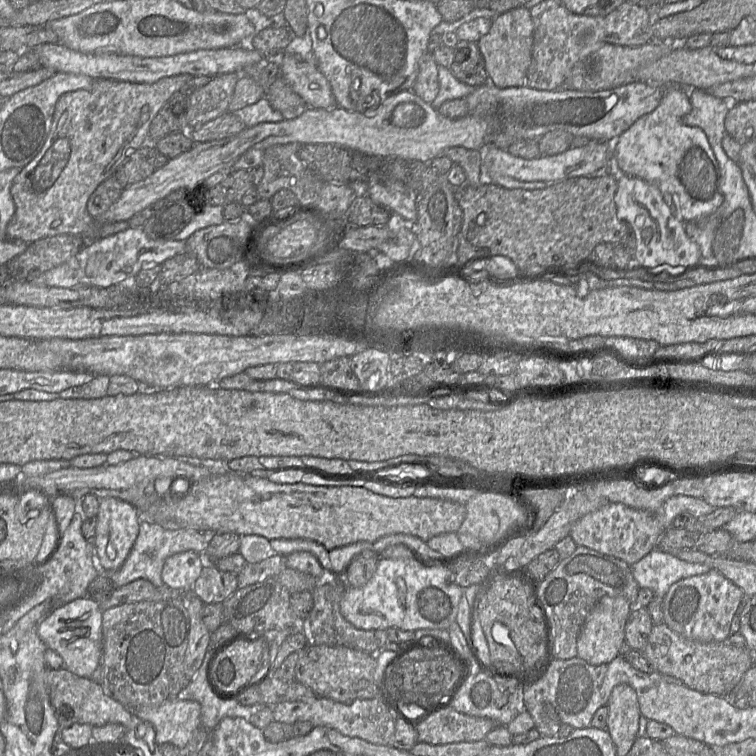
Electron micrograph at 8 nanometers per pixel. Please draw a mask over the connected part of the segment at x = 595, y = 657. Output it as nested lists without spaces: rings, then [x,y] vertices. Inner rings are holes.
[[[602,597],[588,614],[577,639],[577,656],[588,664],[598,666],[611,662],[619,655],[625,640],[625,626],[632,606],[622,597]]]

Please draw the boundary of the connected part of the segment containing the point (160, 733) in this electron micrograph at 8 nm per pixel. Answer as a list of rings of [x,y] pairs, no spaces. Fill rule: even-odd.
[[[182,697],[165,701],[158,707],[129,711],[154,727],[158,745],[171,743],[184,747],[201,726],[201,705]]]

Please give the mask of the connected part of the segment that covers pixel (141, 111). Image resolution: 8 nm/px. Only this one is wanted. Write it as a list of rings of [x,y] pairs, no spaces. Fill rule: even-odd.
[[[180,74],[161,78],[154,83],[99,79],[89,88],[63,94],[55,105],[51,127],[42,149],[21,168],[11,185],[15,213],[7,225],[6,238],[30,244],[45,237],[66,234],[81,235],[85,241],[93,241],[127,229],[128,221],[99,225],[87,211],[88,199],[99,184],[114,176],[131,151],[148,144],[151,122],[169,98],[192,77],[190,74]]]

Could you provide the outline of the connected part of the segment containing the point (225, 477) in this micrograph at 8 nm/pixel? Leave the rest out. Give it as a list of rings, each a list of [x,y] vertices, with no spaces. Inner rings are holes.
[[[232,472],[212,475],[190,486],[186,480],[174,482],[169,496],[139,513],[140,521],[174,522],[180,528],[230,532],[239,536],[259,535],[268,540],[303,538],[315,541],[330,551],[359,541],[375,542],[384,536],[398,533],[410,534],[427,542],[436,535],[457,532],[466,516],[466,509],[462,503],[448,498],[391,498],[375,494],[364,487],[322,487],[301,482],[278,484],[266,478],[252,477],[250,473]],[[185,483],[187,493],[180,497],[180,486]]]

